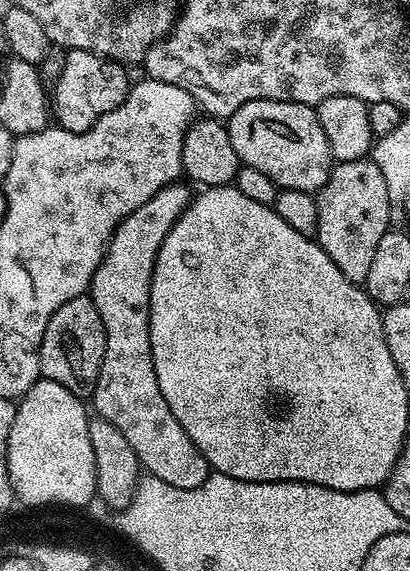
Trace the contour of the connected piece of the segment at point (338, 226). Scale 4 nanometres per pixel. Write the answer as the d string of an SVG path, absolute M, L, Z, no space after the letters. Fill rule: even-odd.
M368 157L337 162L329 174L327 184L323 184L315 197L319 208L316 242L321 245L323 252L327 252L327 256L331 256L335 268L339 268L347 280L365 283L375 247L391 228L391 199L387 192L387 180L383 180L383 172L379 172L377 165Z

